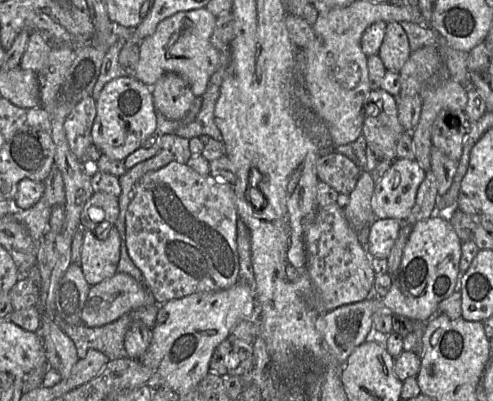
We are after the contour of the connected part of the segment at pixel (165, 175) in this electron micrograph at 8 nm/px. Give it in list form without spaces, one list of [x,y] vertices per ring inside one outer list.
[[[172,161],[146,173],[136,183],[126,213],[126,247],[156,303],[163,304],[197,292],[227,289],[239,281],[237,219],[232,185],[210,174],[202,176],[187,164]]]

